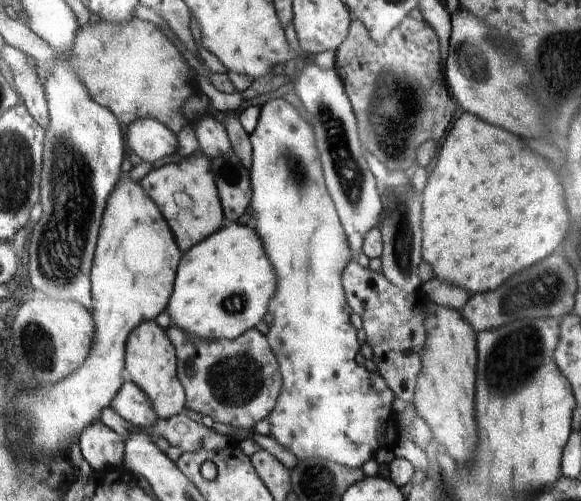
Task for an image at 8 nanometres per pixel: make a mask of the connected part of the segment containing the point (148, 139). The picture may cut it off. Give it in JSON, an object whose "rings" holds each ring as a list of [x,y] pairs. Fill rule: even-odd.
{"rings":[[[151,117],[135,119],[126,128],[124,138],[128,152],[137,154],[142,162],[149,162],[149,164],[177,153],[177,135],[163,123],[155,121]]]}

